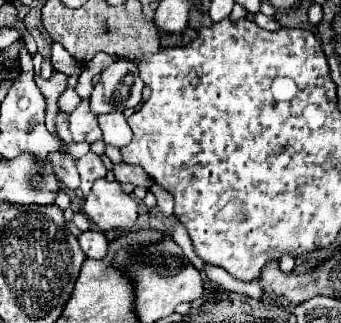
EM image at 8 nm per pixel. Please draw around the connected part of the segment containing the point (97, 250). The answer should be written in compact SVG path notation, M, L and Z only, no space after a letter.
M86 230L78 236L78 242L80 242L80 248L82 252L86 254L86 258L94 258L94 260L100 260L106 256L106 248L108 248L108 240L102 232L98 230Z

